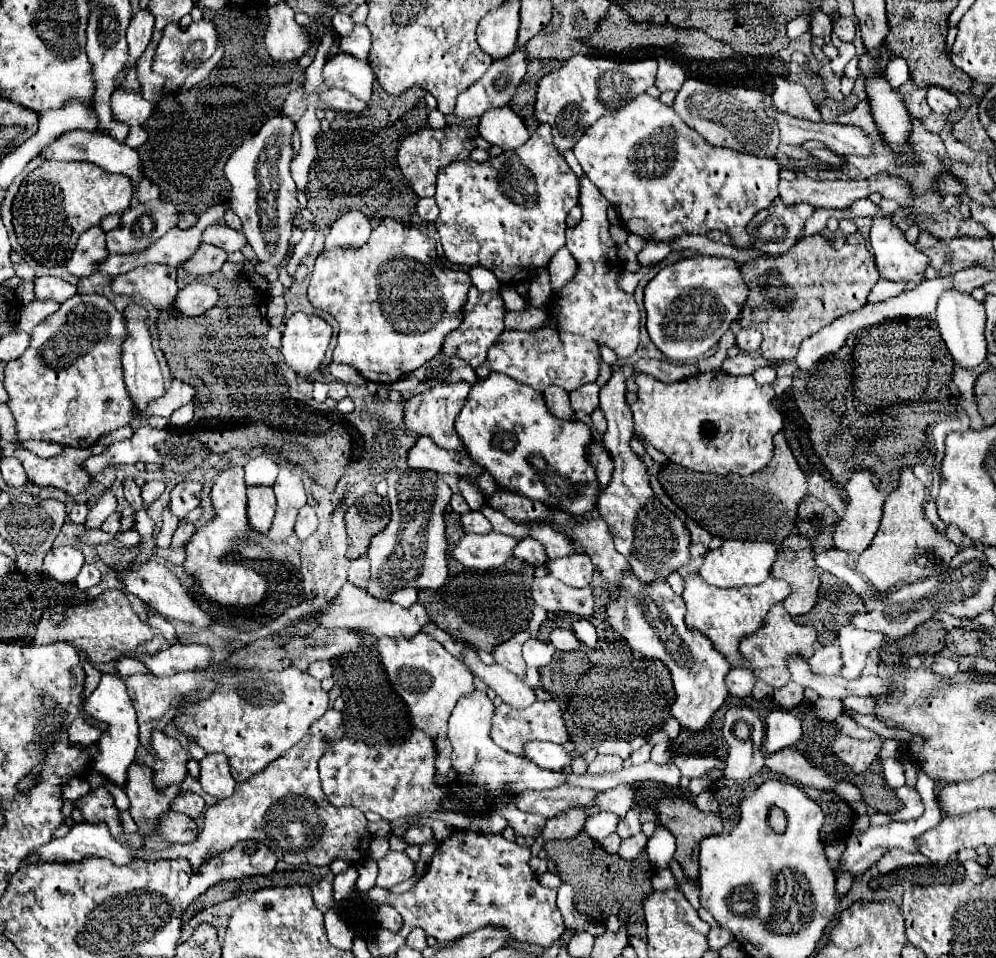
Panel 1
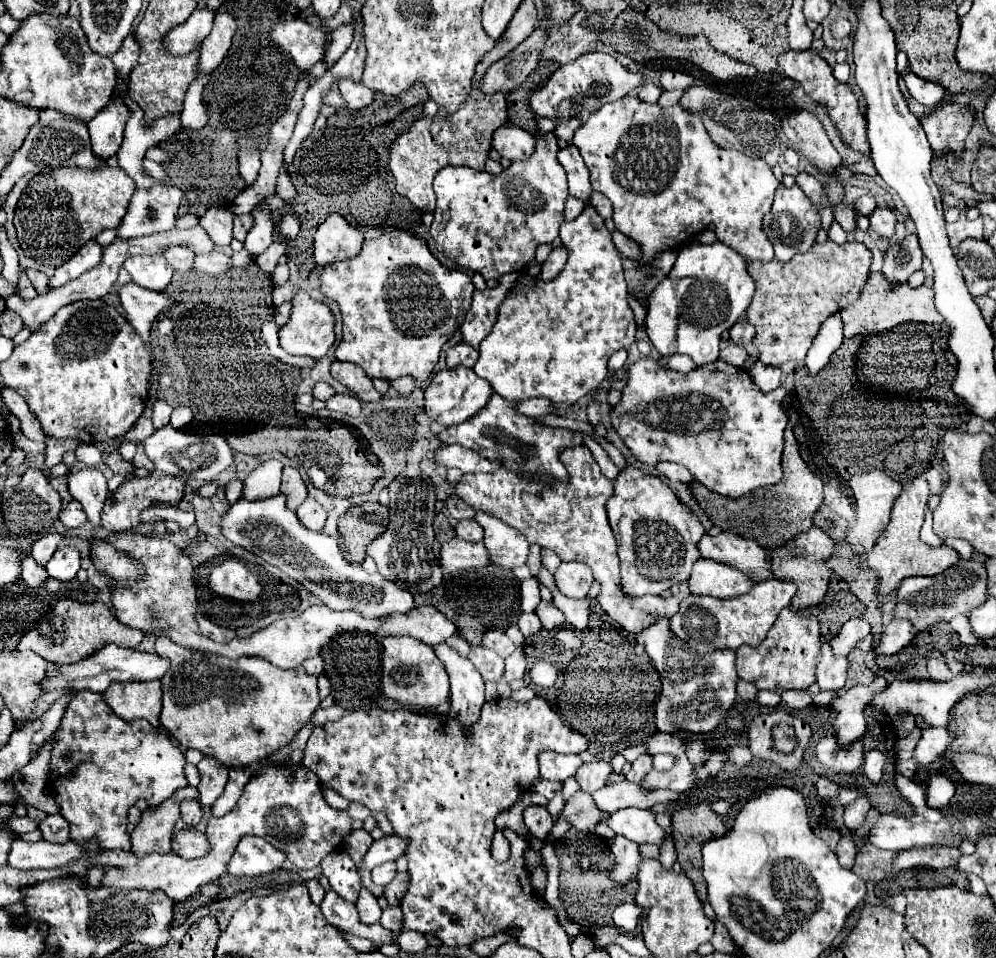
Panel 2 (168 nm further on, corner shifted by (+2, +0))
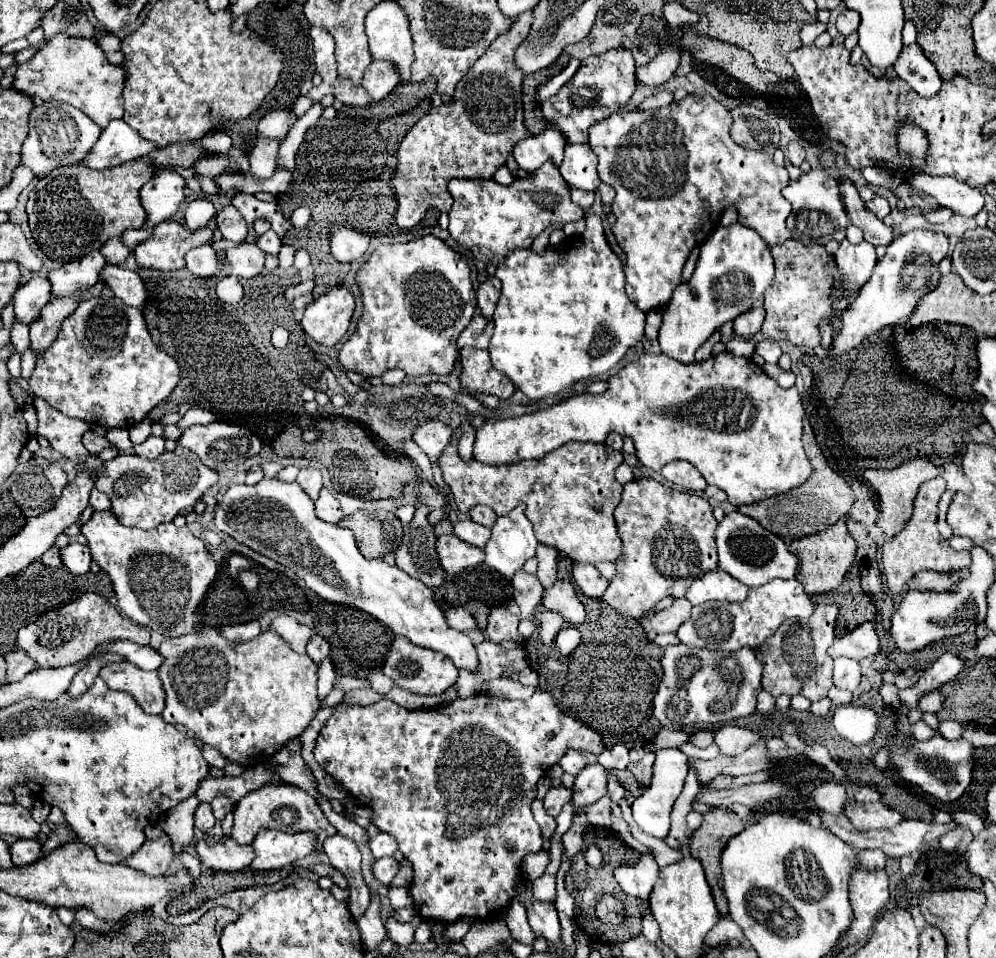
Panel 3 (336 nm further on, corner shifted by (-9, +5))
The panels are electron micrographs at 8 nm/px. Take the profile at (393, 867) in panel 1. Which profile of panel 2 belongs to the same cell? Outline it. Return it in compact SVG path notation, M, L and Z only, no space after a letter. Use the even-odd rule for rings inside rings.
M385 862L385 864L375 866L375 868L371 870L371 880L373 880L373 884L377 884L377 886L387 886L387 884L395 878L395 874L397 874L395 862Z

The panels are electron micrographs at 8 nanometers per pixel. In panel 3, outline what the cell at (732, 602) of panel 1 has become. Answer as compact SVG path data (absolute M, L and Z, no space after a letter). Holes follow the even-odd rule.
M774 579L762 587L750 589L748 597L742 603L702 603L692 607L692 615L684 621L676 635L682 643L690 647L704 649L722 649L722 651L738 651L742 647L760 647L770 635L776 633L782 621L790 617L806 619L814 611L812 599L806 595L804 585L796 579L784 581Z

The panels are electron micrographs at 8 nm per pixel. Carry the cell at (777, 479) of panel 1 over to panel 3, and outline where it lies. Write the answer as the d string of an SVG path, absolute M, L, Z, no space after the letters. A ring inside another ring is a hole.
M804 419L802 445L804 445L804 451L812 463L812 475L808 477L808 481L804 485L800 485L792 491L786 491L786 495L776 495L772 499L764 499L764 501L754 503L754 505L738 507L740 513L756 519L764 529L778 535L786 545L790 545L794 539L814 535L816 531L828 529L830 525L834 525L840 517L844 517L848 513L848 509L854 501L854 493L852 493L850 485L828 467L816 439L814 439L814 433L812 433L808 419Z

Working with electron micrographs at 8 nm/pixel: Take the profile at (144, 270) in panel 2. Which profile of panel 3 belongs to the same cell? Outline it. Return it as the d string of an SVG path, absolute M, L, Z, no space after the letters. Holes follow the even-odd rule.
M164 221L154 231L152 237L134 249L136 261L144 269L156 271L178 271L186 267L184 253L192 247L204 245L212 239L212 229L202 227L190 231L178 221Z

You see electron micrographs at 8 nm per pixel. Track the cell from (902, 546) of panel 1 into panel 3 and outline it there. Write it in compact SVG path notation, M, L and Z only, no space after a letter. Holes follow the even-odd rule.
M942 477L922 483L914 499L914 513L910 521L904 525L904 529L898 535L894 535L882 545L882 571L886 575L886 583L892 595L900 595L906 583L922 569L944 573L944 571L962 571L970 567L970 551L954 551L948 545L948 541L938 533L938 527L936 527L938 507L936 505L944 489L946 489L946 483Z

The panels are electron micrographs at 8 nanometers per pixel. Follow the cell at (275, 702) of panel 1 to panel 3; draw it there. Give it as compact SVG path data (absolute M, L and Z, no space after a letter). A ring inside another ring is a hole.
M218 629L202 633L188 633L182 637L166 637L158 649L164 657L158 675L166 691L166 709L162 717L176 725L184 725L204 743L216 747L228 761L256 767L274 757L288 741L296 739L316 717L320 709L318 699L318 665L308 655L294 653L276 633L264 631L246 643L228 643Z

